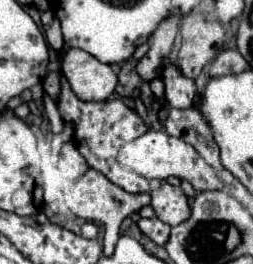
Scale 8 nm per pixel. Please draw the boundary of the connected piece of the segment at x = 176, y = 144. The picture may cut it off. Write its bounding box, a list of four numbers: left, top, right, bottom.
[117,130,223,192]

